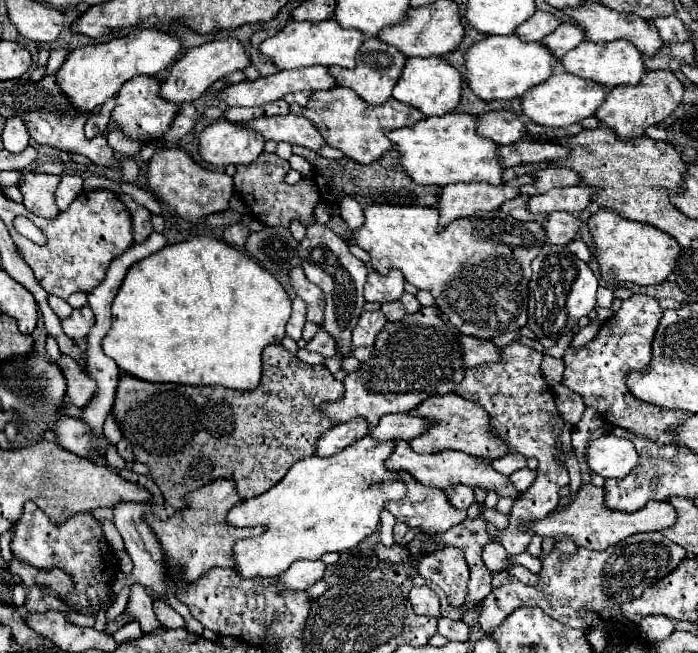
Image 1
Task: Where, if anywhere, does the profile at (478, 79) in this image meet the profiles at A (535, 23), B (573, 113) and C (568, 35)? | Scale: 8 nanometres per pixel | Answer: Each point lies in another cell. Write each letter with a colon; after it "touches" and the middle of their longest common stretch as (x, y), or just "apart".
A: touches (524, 40)
B: touches (539, 83)
C: touches (549, 51)

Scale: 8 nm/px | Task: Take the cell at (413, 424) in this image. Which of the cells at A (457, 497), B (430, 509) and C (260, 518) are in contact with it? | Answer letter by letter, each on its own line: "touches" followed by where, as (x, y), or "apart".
A: apart
B: apart
C: touches (380, 441)

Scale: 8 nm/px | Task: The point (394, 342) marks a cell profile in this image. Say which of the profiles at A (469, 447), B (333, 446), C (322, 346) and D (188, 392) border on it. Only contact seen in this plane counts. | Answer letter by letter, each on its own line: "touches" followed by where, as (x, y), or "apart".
A: touches (429, 397)
B: touches (356, 417)
C: apart
D: touches (332, 401)

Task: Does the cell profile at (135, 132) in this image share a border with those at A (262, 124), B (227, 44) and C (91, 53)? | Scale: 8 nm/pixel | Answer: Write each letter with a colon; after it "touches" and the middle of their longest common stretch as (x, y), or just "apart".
A: apart
B: touches (164, 98)
C: touches (132, 78)

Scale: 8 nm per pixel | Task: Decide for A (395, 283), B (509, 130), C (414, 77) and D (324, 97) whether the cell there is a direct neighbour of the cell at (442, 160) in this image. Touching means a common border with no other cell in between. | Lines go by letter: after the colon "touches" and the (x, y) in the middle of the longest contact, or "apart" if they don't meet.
A: apart
B: touches (483, 136)
C: touches (439, 115)
D: touches (400, 127)

